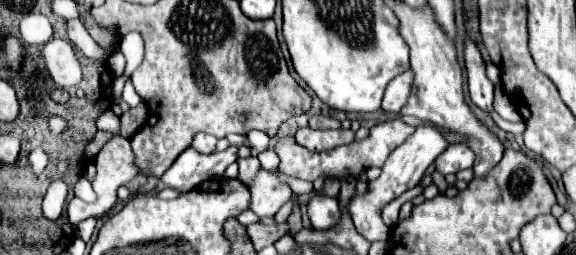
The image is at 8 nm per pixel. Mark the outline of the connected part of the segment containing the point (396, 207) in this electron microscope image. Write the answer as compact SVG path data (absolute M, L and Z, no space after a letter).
M410 189L410 191L406 191L404 195L400 195L400 197L396 197L394 201L390 201L388 205L384 205L382 207L382 211L380 211L380 215L382 215L382 221L388 225L388 227L394 227L396 223L398 223L398 211L400 211L400 207L402 207L402 203L406 203L406 201L410 201L412 197L416 197L416 195L420 195L422 193L422 189Z

